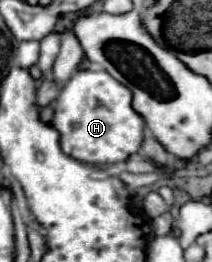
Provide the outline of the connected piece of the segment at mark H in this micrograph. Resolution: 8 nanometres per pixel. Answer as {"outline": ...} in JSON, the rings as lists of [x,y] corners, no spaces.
{"outline":[[[80,69],[60,89],[54,105],[52,127],[60,133],[62,151],[84,163],[120,163],[136,153],[142,143],[142,117],[132,109],[132,91],[106,71]]]}

